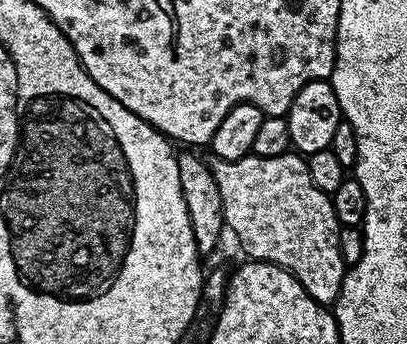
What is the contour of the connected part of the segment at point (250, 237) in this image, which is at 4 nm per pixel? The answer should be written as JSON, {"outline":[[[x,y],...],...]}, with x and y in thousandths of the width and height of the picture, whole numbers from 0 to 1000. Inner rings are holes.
{"outline":[[[713,442],[663,459],[614,453],[575,471],[536,459],[521,488],[538,570],[548,570],[553,654],[592,701],[609,747],[693,773],[730,805],[776,878],[826,878],[853,794],[833,721],[833,648],[816,573],[774,547],[757,468]]]}

